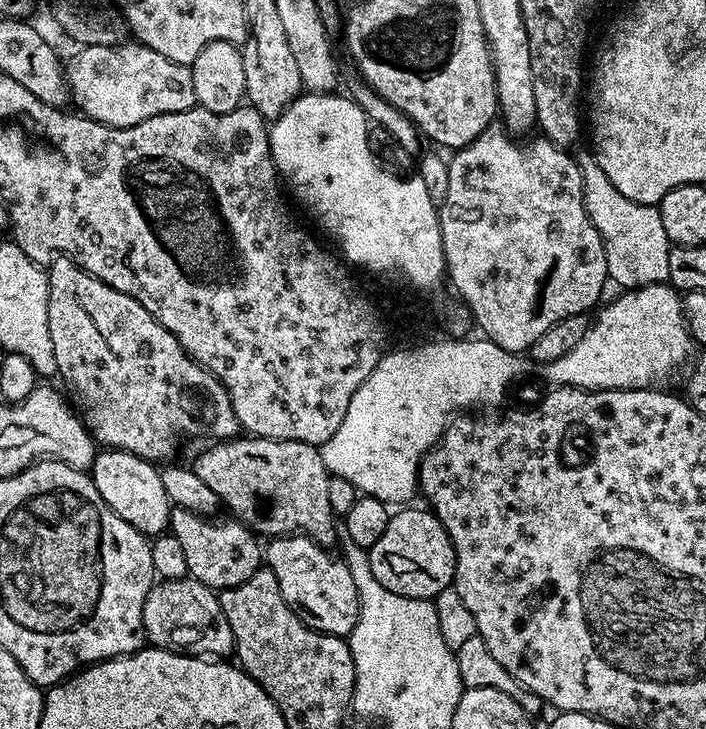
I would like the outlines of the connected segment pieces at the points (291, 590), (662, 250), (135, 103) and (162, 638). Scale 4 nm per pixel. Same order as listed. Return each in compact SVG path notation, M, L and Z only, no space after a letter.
M293 534L290 536L277 536L267 541L263 549L262 556L266 561L266 566L278 578L278 590L282 590L282 598L316 632L324 632L328 636L347 637L354 630L358 622L360 607L358 606L358 586L354 586L354 577L343 559L331 556L327 547L321 546L309 536Z
M591 151L579 153L578 163L582 170L586 214L590 214L604 243L609 281L613 285L621 284L619 287L624 290L665 283L670 274L670 250L673 245L666 238L659 207L639 204L626 198L626 194L621 194L618 186L606 178Z
M121 42L115 45L90 45L81 47L80 53L66 64L66 75L71 99L76 100L75 107L83 115L97 120L99 124L115 128L129 128L138 122L146 122L146 118L154 118L162 114L174 114L182 110L197 107L194 92L194 79L189 65L170 62L162 54L150 50L139 42Z
M185 578L182 580L157 579L152 585L150 594L146 594L146 606L142 606L142 622L144 635L157 648L165 648L167 652L183 652L185 656L201 658L228 658L233 655L236 643L230 630L230 622L226 622L226 614L222 614L219 595L202 582Z

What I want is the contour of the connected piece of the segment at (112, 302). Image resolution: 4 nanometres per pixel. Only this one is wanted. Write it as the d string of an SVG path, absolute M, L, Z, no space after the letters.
M57 256L51 264L47 265L46 271L48 273L48 330L46 339L52 343L52 360L56 363L61 378L70 387L76 388L77 401L75 400L75 403L82 413L84 425L88 427L88 432L97 445L108 450L129 452L135 456L141 456L143 460L168 462L175 457L172 455L175 454L176 447L179 446L183 436L209 436L207 438L209 441L219 442L231 440L241 431L242 427L232 409L232 398L226 390L226 386L222 386L222 382L214 374L210 374L210 370L197 364L178 342L178 338L174 338L174 334L170 334L170 330L166 330L166 326L159 324L150 314L150 310L146 310L146 306L142 306L134 298L106 286L106 282L102 282L86 270L82 270L69 256Z

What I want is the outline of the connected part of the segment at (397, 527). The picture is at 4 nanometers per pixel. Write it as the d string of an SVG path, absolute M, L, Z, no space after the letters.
M412 506L401 507L389 515L382 538L367 549L370 570L374 570L374 578L378 578L386 590L394 590L394 594L435 601L442 590L453 587L456 578L454 546L435 512L427 507L408 507Z

